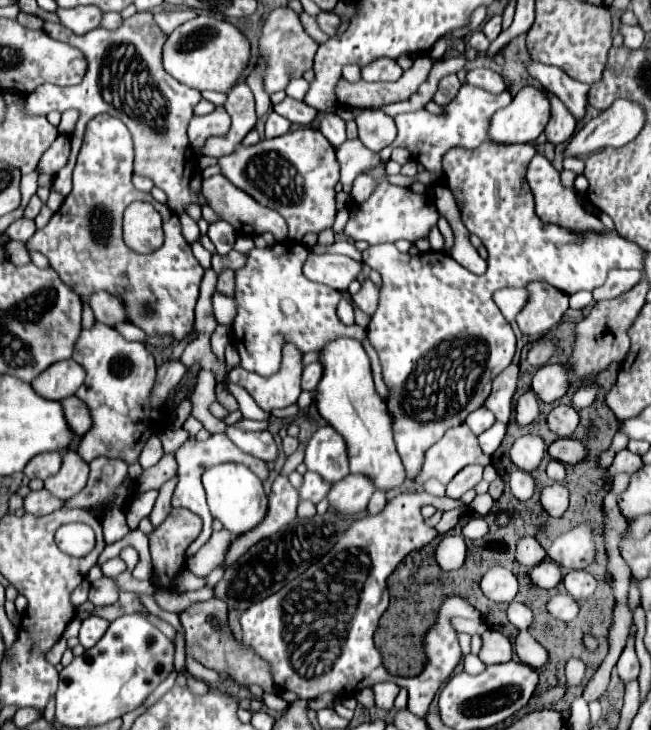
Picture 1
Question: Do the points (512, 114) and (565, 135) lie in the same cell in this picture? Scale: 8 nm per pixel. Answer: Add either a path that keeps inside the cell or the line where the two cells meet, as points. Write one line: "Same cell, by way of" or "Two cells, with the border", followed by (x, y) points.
Two cells, with the border (543, 137), (545, 127), (547, 126), (547, 123), (551, 120), (551, 95)

